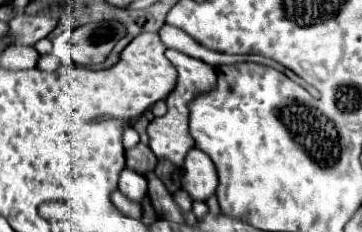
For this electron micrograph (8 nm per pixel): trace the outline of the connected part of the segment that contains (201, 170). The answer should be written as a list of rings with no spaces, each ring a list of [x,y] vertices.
[[[191,149],[183,165],[183,189],[193,201],[207,201],[217,189],[215,165],[203,151]]]

